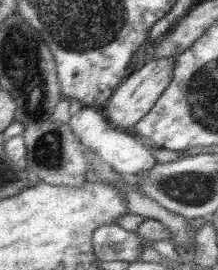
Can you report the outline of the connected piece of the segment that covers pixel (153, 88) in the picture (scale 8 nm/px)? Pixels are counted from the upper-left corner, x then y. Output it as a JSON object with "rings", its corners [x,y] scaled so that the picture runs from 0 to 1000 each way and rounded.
{"rings":[[[807,207],[674,226],[651,256],[610,259],[491,378],[495,448],[546,478],[610,478],[615,463],[711,389],[784,304]]]}

